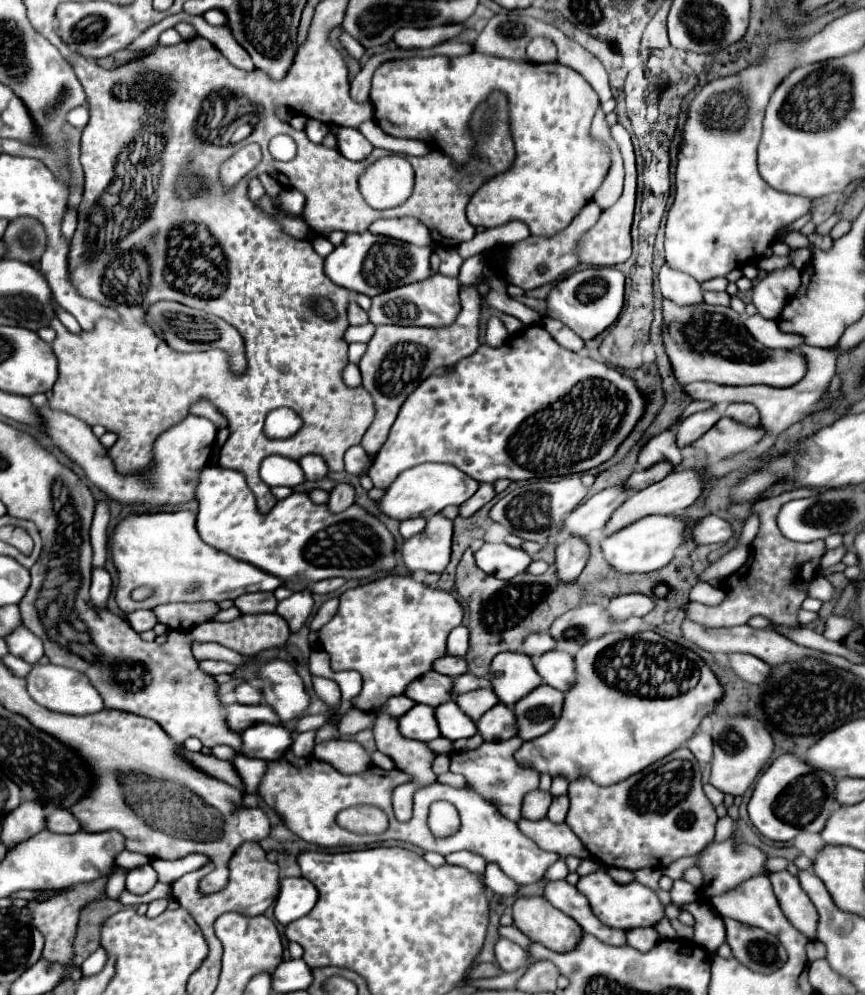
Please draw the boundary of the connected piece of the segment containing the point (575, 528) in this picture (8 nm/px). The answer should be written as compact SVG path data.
M625 485L607 487L599 493L595 493L593 497L589 497L577 509L573 509L567 515L567 521L563 523L563 527L571 535L587 537L591 531L603 529L605 523L611 519L613 511L617 507L621 507L623 501L627 501L631 495L633 495L633 491L629 491Z

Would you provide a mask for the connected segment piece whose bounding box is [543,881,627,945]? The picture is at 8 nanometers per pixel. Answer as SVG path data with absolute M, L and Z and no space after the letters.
M549 881L545 885L545 893L547 901L557 907L559 911L563 911L565 915L573 917L585 933L595 935L599 941L609 943L609 945L625 945L627 937L625 931L619 929L611 929L607 925L603 925L593 913L591 907L587 905L587 899L567 881Z

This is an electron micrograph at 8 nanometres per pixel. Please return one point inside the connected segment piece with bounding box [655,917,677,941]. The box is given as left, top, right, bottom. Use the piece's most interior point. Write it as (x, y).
(664, 927)

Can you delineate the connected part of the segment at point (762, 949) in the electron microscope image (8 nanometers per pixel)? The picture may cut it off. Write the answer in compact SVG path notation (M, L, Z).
M725 917L723 921L727 929L727 943L733 951L733 957L747 965L751 971L773 973L785 965L787 953L775 935L729 917Z

